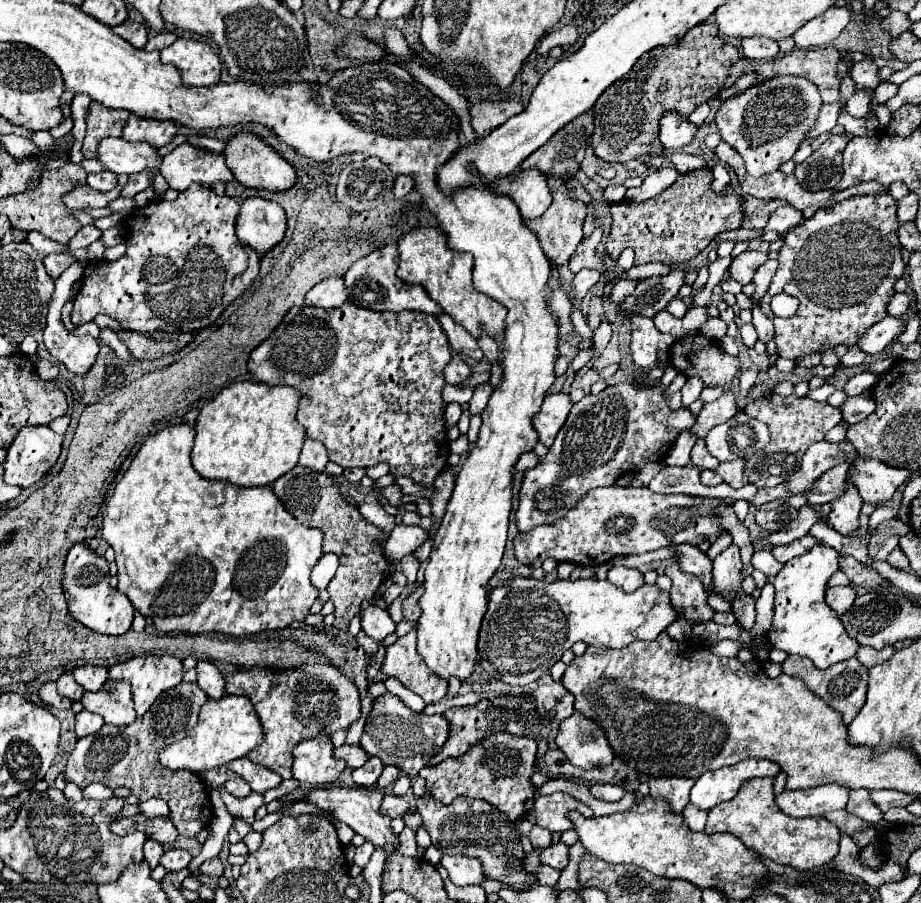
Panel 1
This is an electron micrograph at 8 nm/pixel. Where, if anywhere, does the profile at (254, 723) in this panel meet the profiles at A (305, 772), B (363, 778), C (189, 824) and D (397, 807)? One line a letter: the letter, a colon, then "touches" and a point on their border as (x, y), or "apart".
A: apart
B: apart
C: touches (181, 740)
D: apart

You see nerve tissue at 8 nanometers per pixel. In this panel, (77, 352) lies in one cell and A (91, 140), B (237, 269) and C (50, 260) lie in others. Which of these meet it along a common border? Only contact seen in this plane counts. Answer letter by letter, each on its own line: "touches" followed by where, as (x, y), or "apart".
A: apart
B: touches (83, 271)
C: touches (65, 270)

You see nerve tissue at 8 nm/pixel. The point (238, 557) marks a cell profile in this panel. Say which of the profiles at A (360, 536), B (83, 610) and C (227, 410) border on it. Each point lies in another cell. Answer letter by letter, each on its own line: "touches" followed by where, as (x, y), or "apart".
A: touches (297, 518)
B: touches (127, 598)
C: touches (216, 480)

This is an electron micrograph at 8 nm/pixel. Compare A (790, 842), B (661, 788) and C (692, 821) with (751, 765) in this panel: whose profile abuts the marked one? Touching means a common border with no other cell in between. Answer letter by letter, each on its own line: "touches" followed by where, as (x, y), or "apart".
A: touches (739, 789)
B: touches (689, 791)
C: touches (697, 807)

